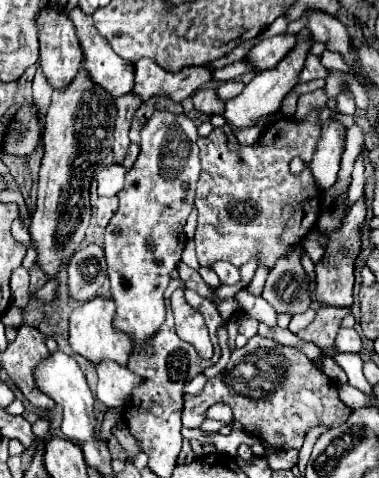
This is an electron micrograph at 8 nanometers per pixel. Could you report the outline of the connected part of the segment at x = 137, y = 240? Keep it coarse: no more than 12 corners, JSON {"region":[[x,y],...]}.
{"region":[[154,112],[104,234],[130,354],[166,320],[200,178],[184,112]]}

